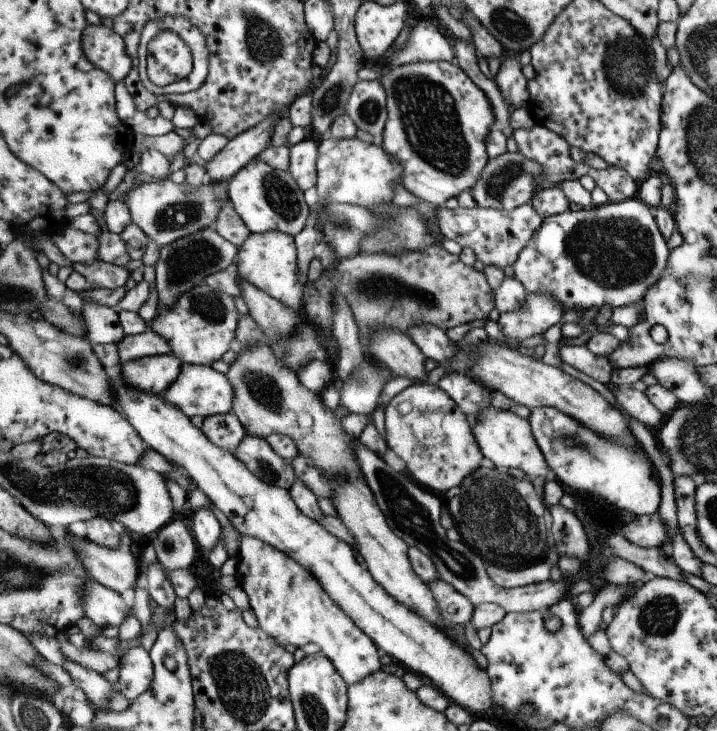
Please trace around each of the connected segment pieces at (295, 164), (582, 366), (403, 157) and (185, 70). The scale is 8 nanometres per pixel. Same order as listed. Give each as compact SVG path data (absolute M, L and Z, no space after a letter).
M309 138L290 147L290 171L303 190L309 190L318 183L317 163L320 143Z
M562 346L558 349L561 362L564 362L587 376L607 385L615 367L608 357L595 356L587 346Z
M456 62L383 67L389 120L379 140L403 164L404 188L438 208L479 182L489 162L485 142L496 128L490 97Z
M159 32L149 44L148 75L161 87L183 81L193 72L193 52L177 32Z

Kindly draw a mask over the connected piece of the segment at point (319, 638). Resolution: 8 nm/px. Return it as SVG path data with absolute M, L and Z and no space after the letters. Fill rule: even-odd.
M242 536L240 550L238 551L239 557L237 559L236 578L238 585L242 586L247 592L251 609L254 611L258 619L259 626L275 638L277 644L287 646L293 644L295 647L305 646L309 642L317 644L321 648L321 652L333 661L337 667L341 678L349 686L357 684L361 680L365 680L367 676L373 676L375 672L381 670L381 649L378 644L363 632L359 625L351 620L348 612L345 612L330 594L327 594L326 589L319 580L315 578L314 573L309 572L299 561L294 557L287 556L286 552L281 552L278 548L273 548L271 544L259 540L254 536Z

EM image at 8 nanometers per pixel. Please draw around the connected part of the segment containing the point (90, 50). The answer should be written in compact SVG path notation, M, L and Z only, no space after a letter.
M101 24L87 26L83 48L87 58L103 72L110 73L115 84L123 82L136 65L129 56L125 39L117 31Z

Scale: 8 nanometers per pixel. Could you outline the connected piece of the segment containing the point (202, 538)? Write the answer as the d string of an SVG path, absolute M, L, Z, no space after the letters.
M200 507L194 512L192 530L202 555L206 558L209 552L215 550L221 540L222 526L215 512L208 507Z

